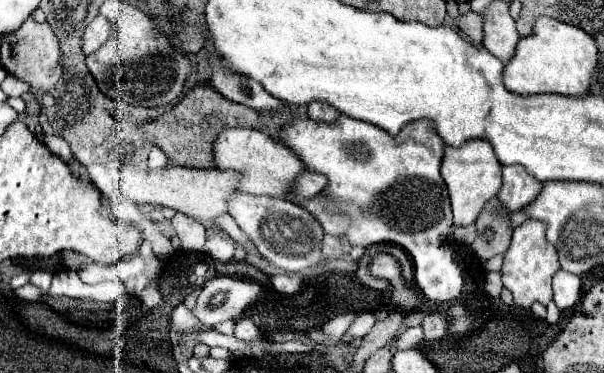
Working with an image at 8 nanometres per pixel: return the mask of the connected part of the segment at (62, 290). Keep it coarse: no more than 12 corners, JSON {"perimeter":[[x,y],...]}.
{"perimeter":[[76,271],[54,275],[50,297],[110,299],[108,285],[84,285]]}

